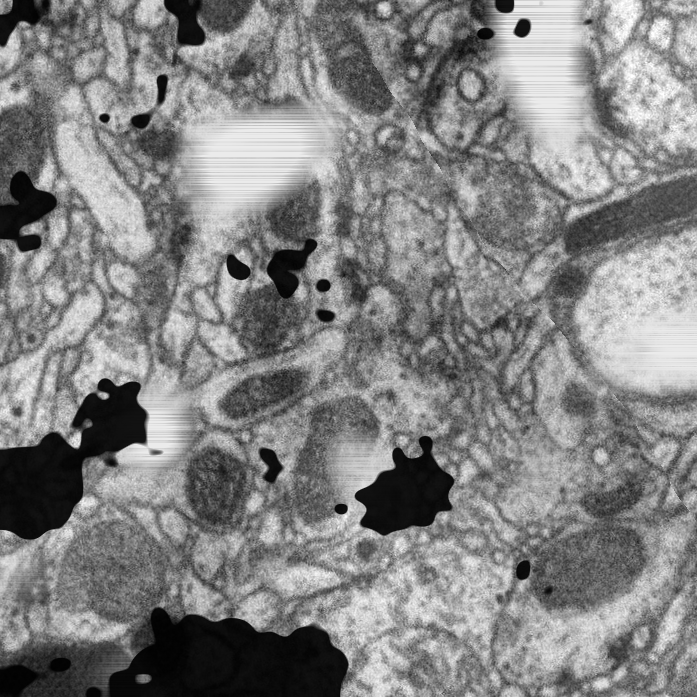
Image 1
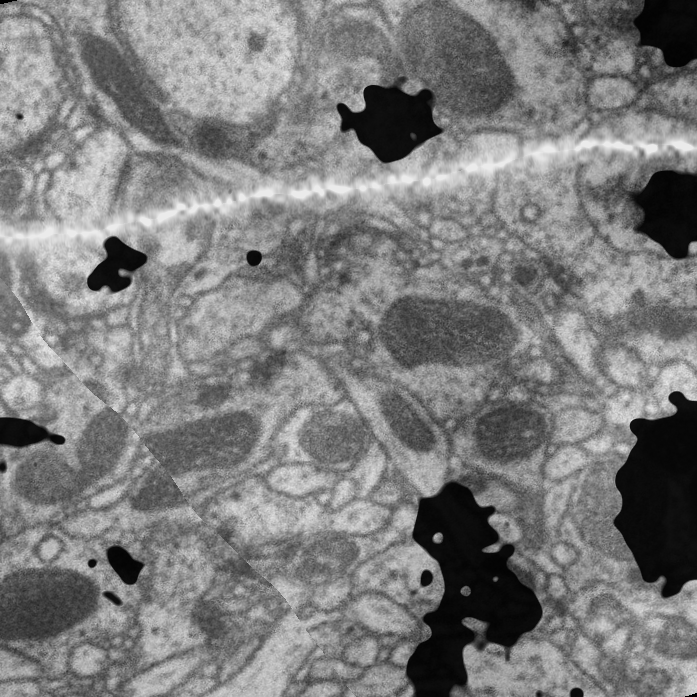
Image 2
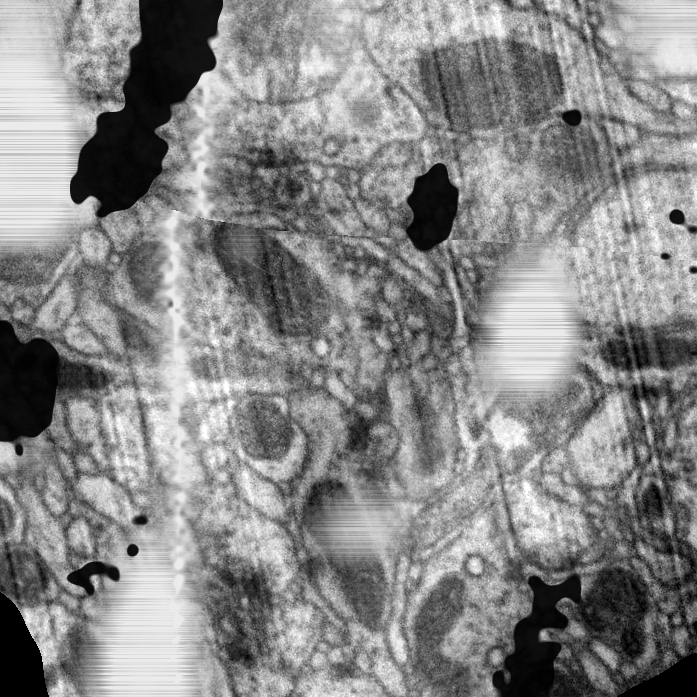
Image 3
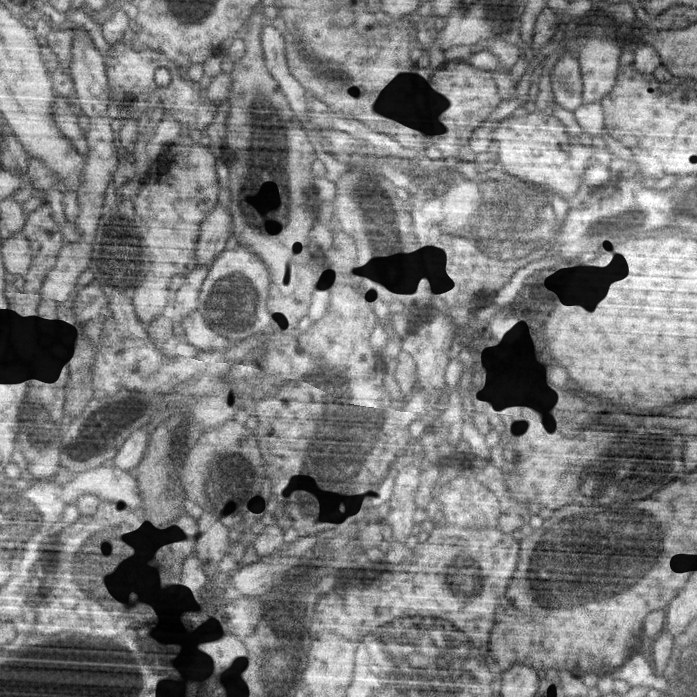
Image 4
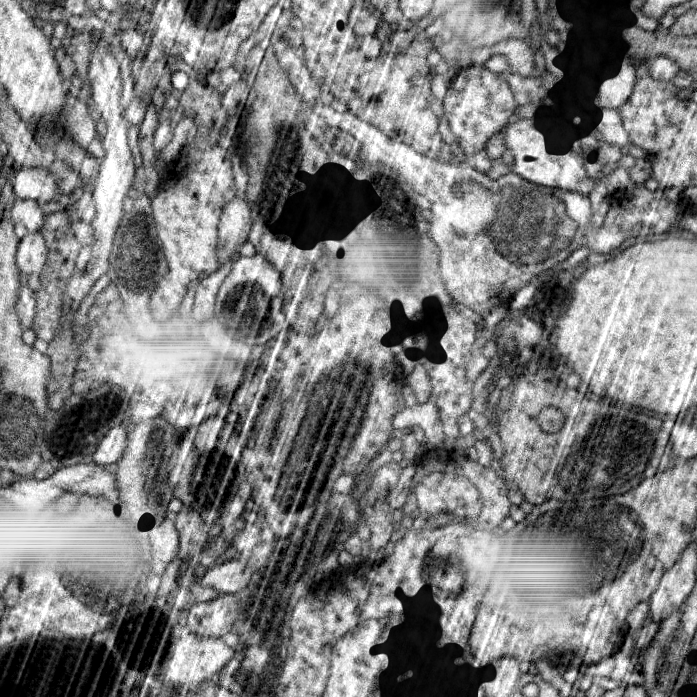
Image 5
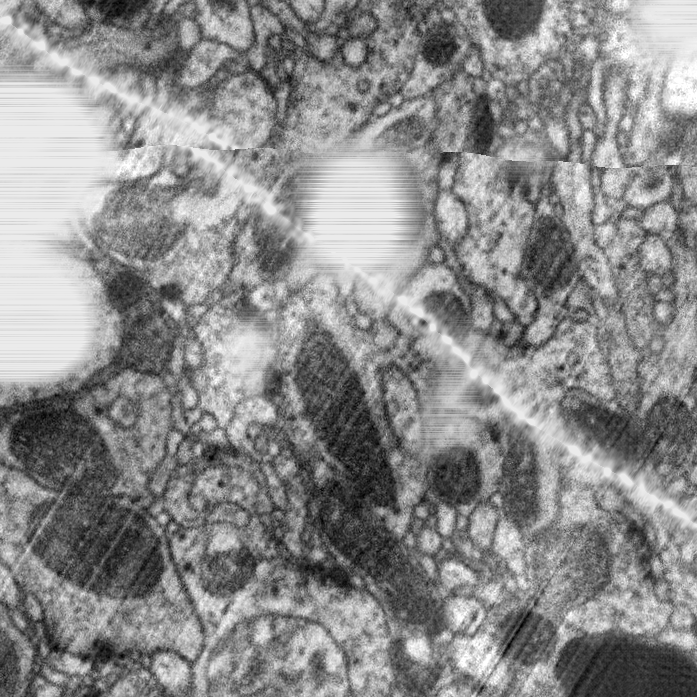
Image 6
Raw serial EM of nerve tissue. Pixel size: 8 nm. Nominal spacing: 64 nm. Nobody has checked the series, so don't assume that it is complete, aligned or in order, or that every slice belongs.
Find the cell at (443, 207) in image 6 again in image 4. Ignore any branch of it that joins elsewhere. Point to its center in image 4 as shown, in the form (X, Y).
(217, 230)

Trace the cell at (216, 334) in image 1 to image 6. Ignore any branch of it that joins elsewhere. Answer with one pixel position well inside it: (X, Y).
(433, 348)

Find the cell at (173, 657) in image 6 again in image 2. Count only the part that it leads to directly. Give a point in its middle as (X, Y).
(610, 91)

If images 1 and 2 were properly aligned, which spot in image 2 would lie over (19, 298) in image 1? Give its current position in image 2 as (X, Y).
(385, 679)

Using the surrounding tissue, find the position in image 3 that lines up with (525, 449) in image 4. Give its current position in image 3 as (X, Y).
(470, 208)

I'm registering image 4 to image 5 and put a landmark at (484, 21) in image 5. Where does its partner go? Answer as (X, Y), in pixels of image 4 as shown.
(466, 17)

